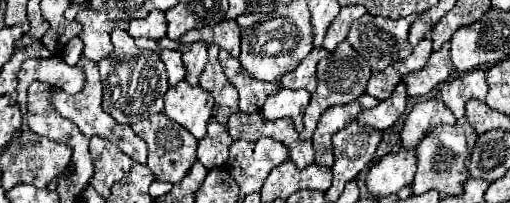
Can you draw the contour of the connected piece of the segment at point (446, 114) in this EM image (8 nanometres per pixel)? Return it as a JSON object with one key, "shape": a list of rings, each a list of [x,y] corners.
{"shape":[[[430,99],[430,101],[416,103],[412,107],[412,111],[408,113],[404,127],[400,131],[402,149],[414,151],[418,147],[418,143],[428,135],[428,131],[432,131],[434,127],[444,125],[444,123],[452,125],[452,123],[456,123],[456,117],[442,101]]]}

